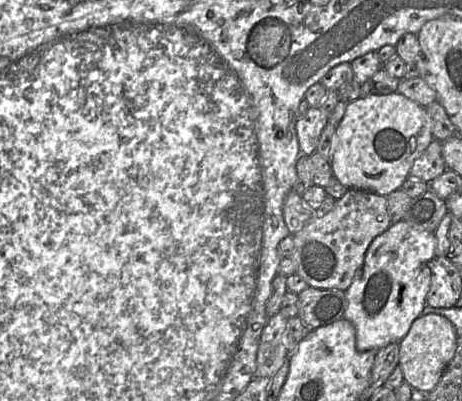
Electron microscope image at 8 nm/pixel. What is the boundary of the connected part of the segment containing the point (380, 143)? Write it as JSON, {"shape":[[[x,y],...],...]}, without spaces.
{"shape":[[[397,91],[360,96],[347,105],[335,129],[330,161],[333,177],[349,189],[387,196],[402,187],[414,160],[433,140],[431,118],[415,101]]]}

